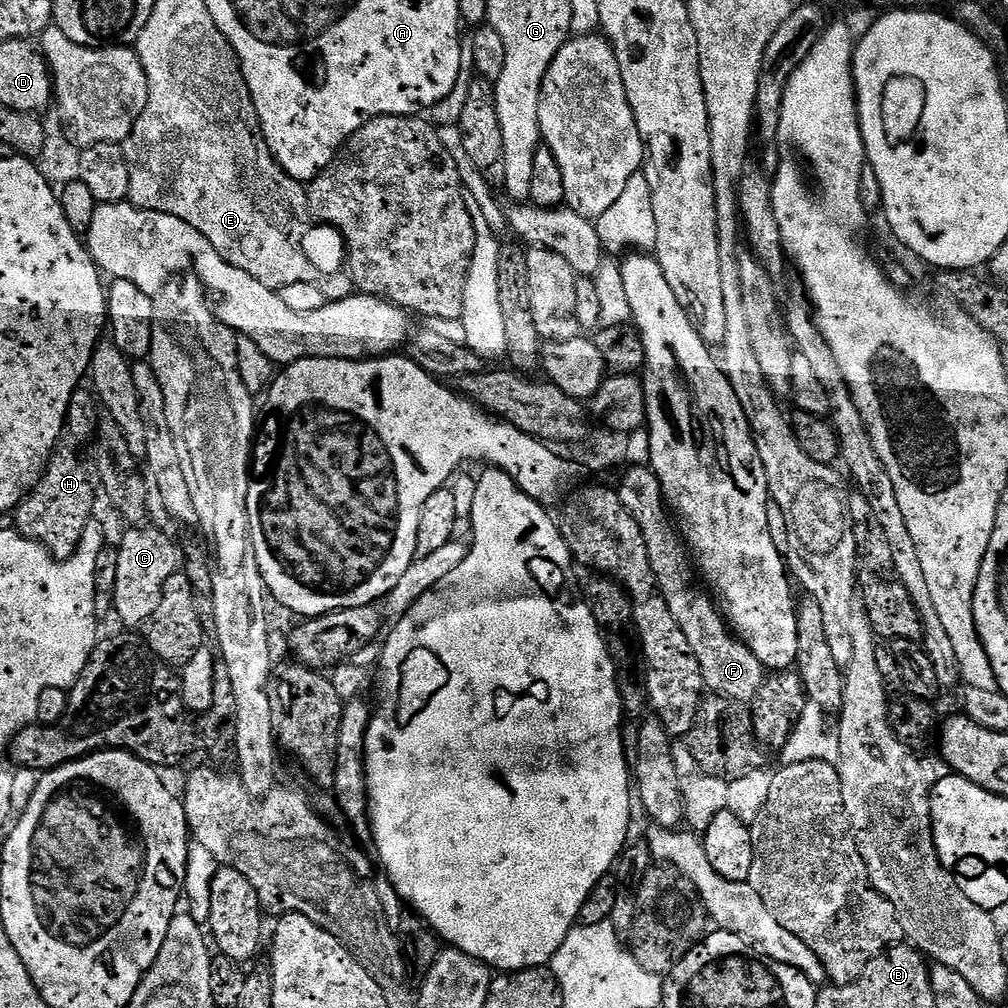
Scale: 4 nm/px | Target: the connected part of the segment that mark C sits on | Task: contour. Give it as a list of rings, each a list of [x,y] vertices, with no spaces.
[[[132,526],[127,530],[116,556],[116,612],[122,623],[136,630],[147,624],[154,610],[158,610],[166,582],[181,567],[182,555],[177,541],[153,526]]]

